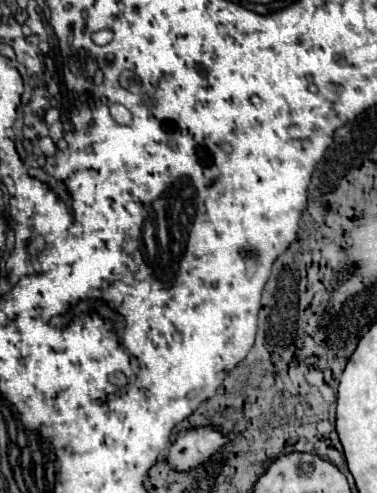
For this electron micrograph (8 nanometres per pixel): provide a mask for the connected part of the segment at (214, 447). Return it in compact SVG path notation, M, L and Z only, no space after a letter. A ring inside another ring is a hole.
M213 426L189 428L177 434L165 460L175 472L189 472L201 464L207 464L227 442L229 438Z

